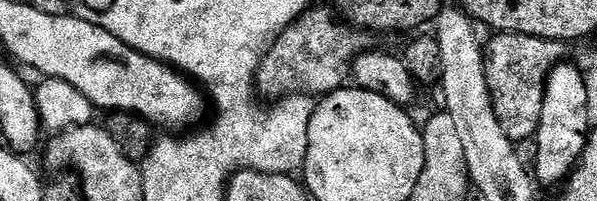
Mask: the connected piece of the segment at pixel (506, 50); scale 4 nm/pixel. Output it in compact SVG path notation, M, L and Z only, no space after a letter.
M498 33L484 50L486 83L493 100L494 113L503 131L514 143L536 138L539 95L545 89L549 73L565 58L564 42L535 39L527 35Z

